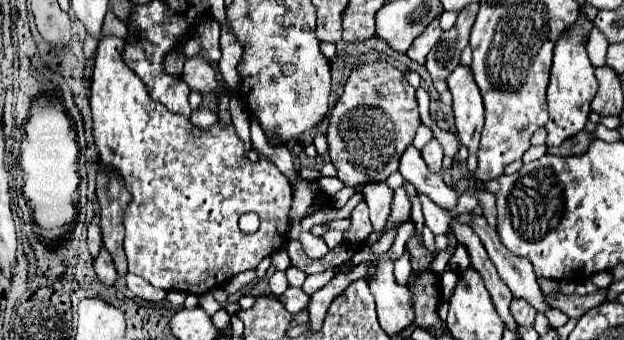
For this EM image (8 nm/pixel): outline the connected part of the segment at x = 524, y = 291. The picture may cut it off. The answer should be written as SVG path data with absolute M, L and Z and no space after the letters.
M482 215L472 217L470 225L476 231L476 235L480 237L480 241L484 243L484 247L488 251L488 257L496 265L498 275L502 277L502 281L510 287L512 295L530 301L530 305L534 305L538 313L544 313L546 309L550 309L548 305L544 305L544 293L540 291L540 287L536 283L536 275L534 275L534 269L532 269L530 261L526 257L512 255L500 243L496 231L486 223L486 219Z

